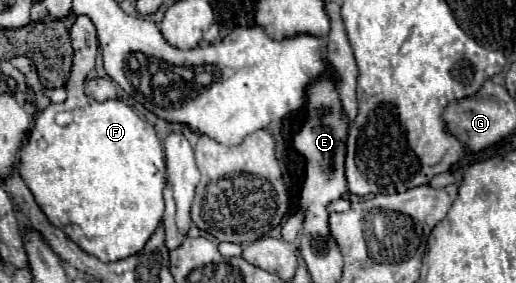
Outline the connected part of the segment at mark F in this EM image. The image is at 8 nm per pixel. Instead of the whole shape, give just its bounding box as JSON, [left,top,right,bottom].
[20,16,166,262]

